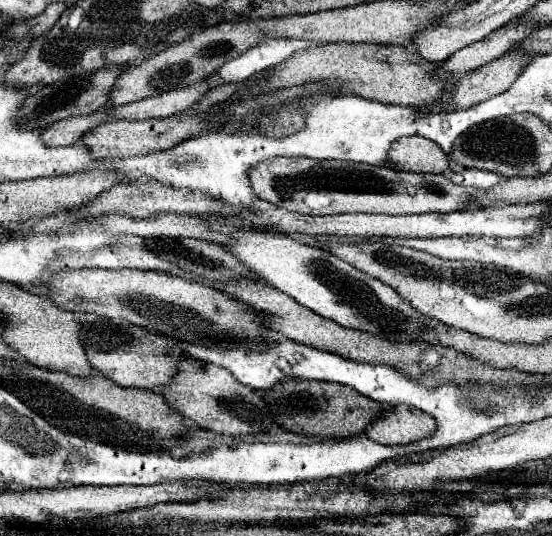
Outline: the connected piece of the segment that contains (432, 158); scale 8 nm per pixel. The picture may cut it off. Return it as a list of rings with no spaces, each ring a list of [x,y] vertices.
[[[402,137],[390,149],[390,167],[414,173],[446,173],[450,157],[430,139]]]

